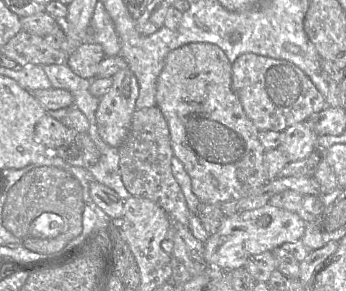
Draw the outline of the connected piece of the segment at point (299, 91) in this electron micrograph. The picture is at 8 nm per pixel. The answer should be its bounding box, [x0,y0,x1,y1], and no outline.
[232,53,327,132]

